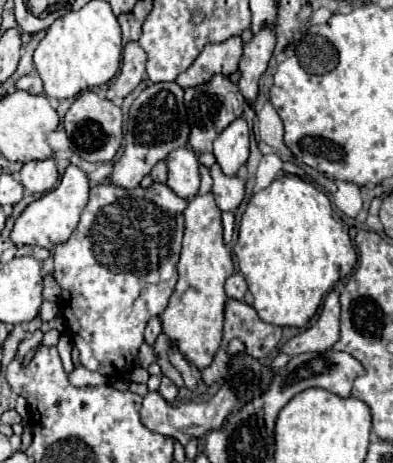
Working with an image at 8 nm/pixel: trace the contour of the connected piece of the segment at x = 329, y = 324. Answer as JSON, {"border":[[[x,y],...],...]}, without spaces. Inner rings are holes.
{"border":[[[331,291],[323,303],[319,319],[309,329],[287,341],[281,347],[281,353],[287,353],[289,357],[309,351],[323,353],[331,349],[337,339],[339,339],[339,295]]]}

